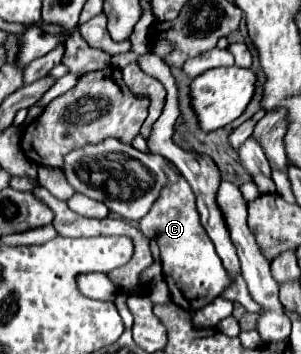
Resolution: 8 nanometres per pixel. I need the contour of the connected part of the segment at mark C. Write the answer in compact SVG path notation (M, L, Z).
M167 170L167 176L169 186L161 190L161 196L155 200L149 214L145 214L137 224L139 230L149 240L155 240L161 250L163 276L169 282L173 302L187 312L195 312L213 302L229 286L229 276L213 248L213 242L205 236L205 228L201 228L195 208L195 194L187 180L177 170Z

